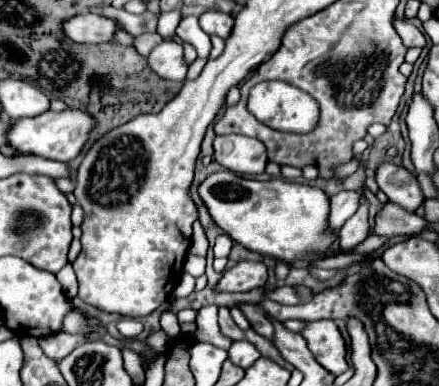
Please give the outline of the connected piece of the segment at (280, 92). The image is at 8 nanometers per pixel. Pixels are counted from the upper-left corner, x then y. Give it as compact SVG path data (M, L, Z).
M283 81L258 83L250 91L247 107L260 122L268 127L292 131L292 133L302 133L302 131L312 129L312 125L316 125L316 119L318 119L316 101L310 95L302 93L297 87Z

